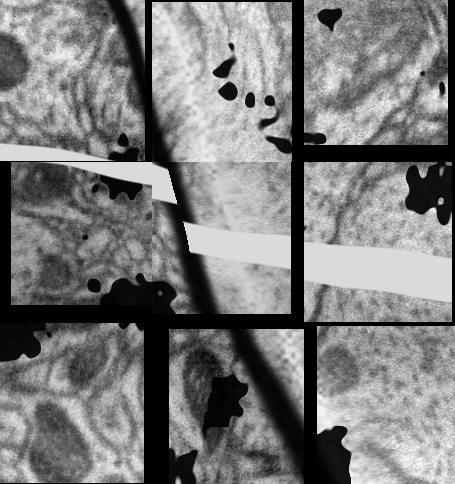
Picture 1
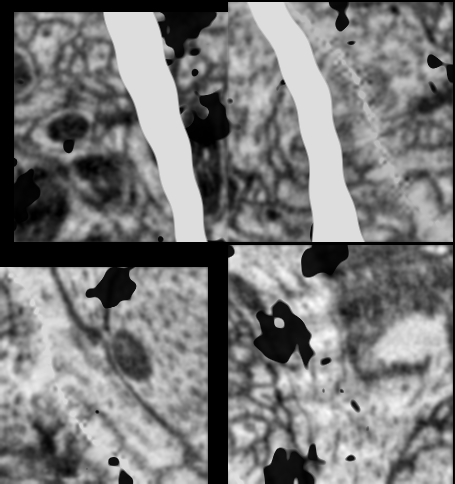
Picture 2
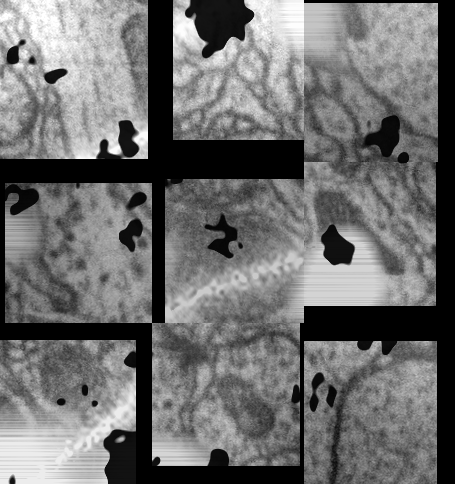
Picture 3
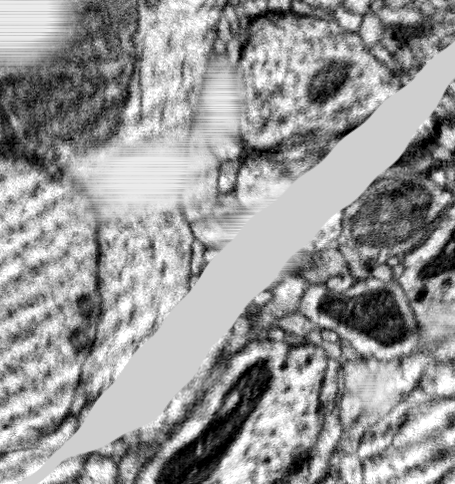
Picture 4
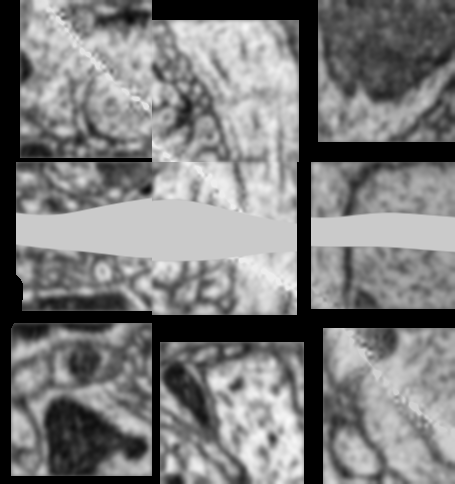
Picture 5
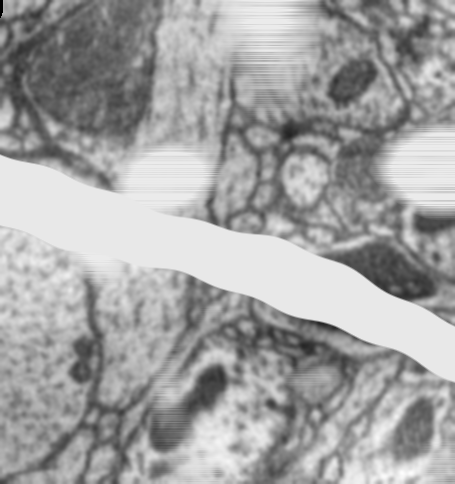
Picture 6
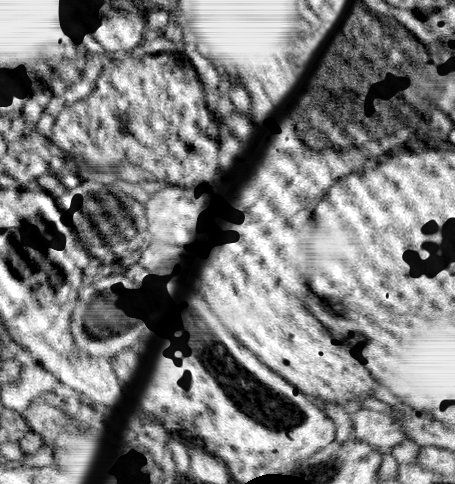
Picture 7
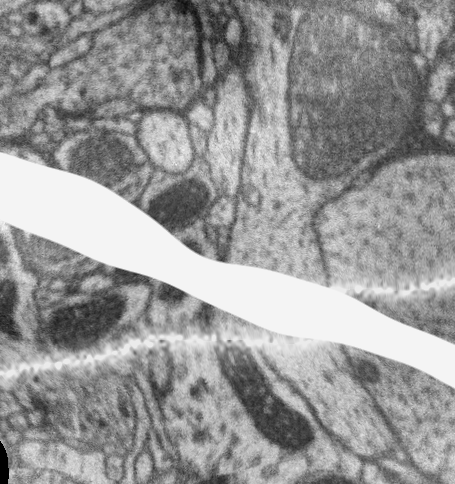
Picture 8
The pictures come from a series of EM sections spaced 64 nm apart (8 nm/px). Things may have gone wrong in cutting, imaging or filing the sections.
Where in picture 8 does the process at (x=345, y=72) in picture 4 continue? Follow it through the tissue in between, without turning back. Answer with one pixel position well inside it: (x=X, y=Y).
(x=151, y=55)

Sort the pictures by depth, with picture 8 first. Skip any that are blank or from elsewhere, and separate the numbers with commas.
8, 7, 4, 6, 3, 5, 1, 2

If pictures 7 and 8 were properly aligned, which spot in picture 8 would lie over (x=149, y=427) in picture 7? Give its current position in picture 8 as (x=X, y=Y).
(x=191, y=480)

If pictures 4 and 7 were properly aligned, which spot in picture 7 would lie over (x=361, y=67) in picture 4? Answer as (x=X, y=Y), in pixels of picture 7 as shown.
(x=93, y=110)

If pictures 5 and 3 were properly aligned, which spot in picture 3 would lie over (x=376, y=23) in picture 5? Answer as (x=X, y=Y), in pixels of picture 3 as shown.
(x=218, y=268)

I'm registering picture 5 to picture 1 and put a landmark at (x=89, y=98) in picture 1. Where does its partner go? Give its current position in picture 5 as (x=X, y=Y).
(x=90, y=107)

